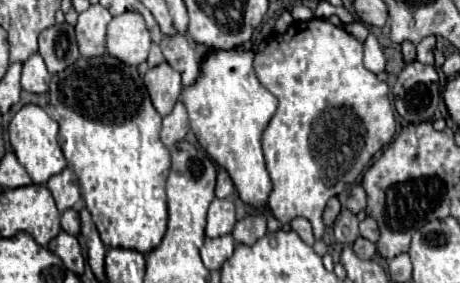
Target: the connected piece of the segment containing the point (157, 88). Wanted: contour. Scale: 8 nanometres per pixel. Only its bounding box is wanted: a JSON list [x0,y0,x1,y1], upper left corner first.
[145,63,181,117]

